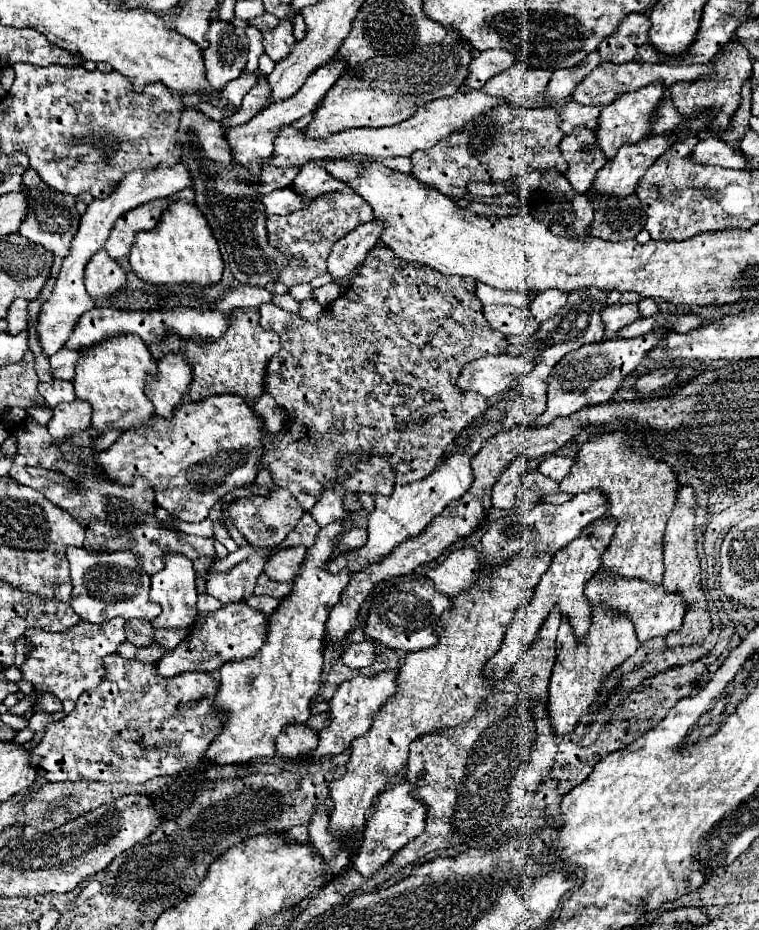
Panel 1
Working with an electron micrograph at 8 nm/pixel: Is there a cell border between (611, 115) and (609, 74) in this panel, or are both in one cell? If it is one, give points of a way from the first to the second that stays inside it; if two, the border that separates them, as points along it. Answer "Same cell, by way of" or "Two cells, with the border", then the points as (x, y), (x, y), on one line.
Two cells, with the border (601, 108), (610, 105), (620, 96), (631, 91), (637, 91), (637, 89), (641, 89), (641, 87), (649, 83)

